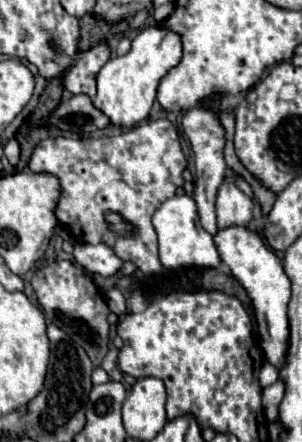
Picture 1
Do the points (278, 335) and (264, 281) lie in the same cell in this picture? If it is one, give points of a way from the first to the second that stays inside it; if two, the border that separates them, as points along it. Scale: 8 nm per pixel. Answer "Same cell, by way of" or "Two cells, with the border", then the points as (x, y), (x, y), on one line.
Same cell, by way of (278, 330)

